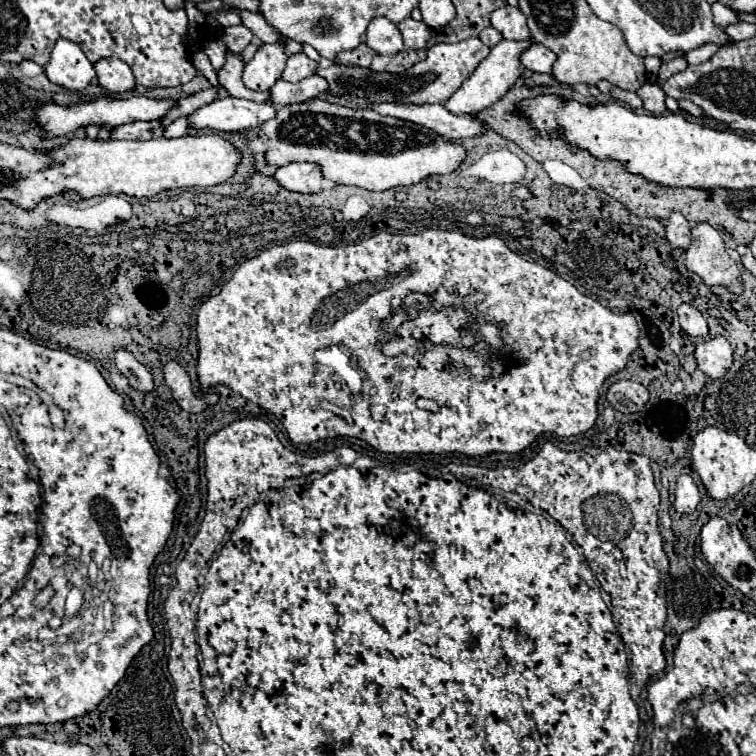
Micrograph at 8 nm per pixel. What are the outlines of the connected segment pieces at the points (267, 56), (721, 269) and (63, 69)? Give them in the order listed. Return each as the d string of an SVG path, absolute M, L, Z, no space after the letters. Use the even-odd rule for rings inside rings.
M264 43L244 67L244 85L248 89L268 91L282 77L284 67L286 67L284 47Z
M710 223L692 227L692 243L684 257L686 267L698 273L706 285L724 285L734 293L742 293L740 271L728 257L720 233Z
M68 39L56 41L50 61L44 65L44 73L52 83L72 91L80 91L88 87L90 81L96 77L94 65L82 53L80 45Z

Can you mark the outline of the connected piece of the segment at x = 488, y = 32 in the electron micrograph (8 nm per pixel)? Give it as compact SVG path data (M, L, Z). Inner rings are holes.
M488 27L488 29L484 29L484 31L480 33L480 39L482 39L488 47L494 47L494 45L498 45L504 37L502 37L502 33L496 31L494 27Z

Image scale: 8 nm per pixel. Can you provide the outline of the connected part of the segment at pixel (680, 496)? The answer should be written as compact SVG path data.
M680 475L678 477L678 485L676 485L676 501L674 501L674 507L678 513L692 513L696 509L696 505L700 503L700 491L694 483L694 479L690 475Z

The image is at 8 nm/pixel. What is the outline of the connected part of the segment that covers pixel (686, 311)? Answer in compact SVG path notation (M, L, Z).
M682 303L678 307L678 317L680 317L680 327L692 335L692 337L704 337L708 335L708 325L706 325L706 319L702 317L702 313L688 305L688 303Z

